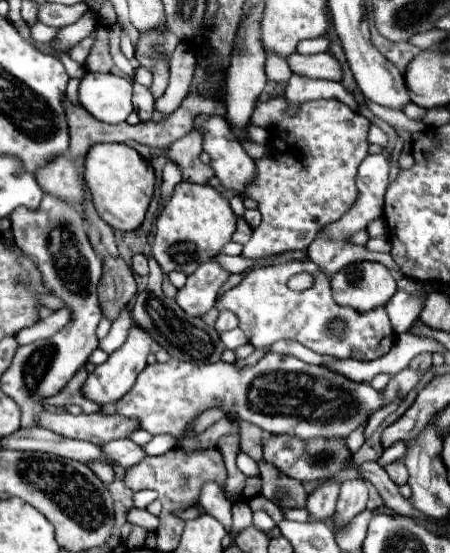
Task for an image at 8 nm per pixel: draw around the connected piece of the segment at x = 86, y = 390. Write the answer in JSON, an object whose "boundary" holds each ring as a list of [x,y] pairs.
{"boundary":[[[134,325],[134,327],[130,329],[130,335],[128,335],[126,343],[124,343],[118,351],[114,351],[104,365],[98,365],[98,367],[88,375],[86,385],[82,387],[82,395],[84,395],[86,399],[94,401],[98,407],[104,407],[104,405],[108,405],[108,403],[116,403],[120,397],[124,397],[124,395],[132,389],[138,373],[146,367],[146,357],[148,357],[148,353],[150,353],[150,343],[152,343],[150,335],[148,335],[146,331],[142,331],[140,327]]]}

